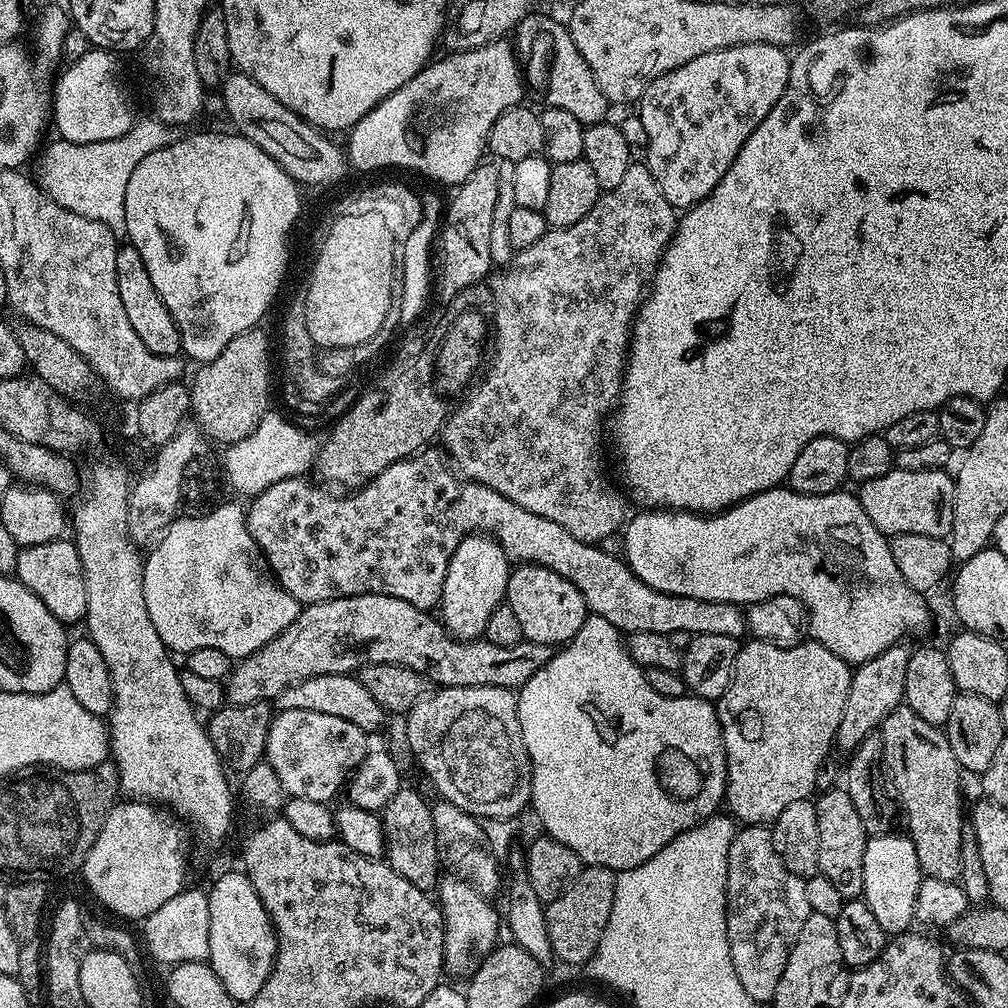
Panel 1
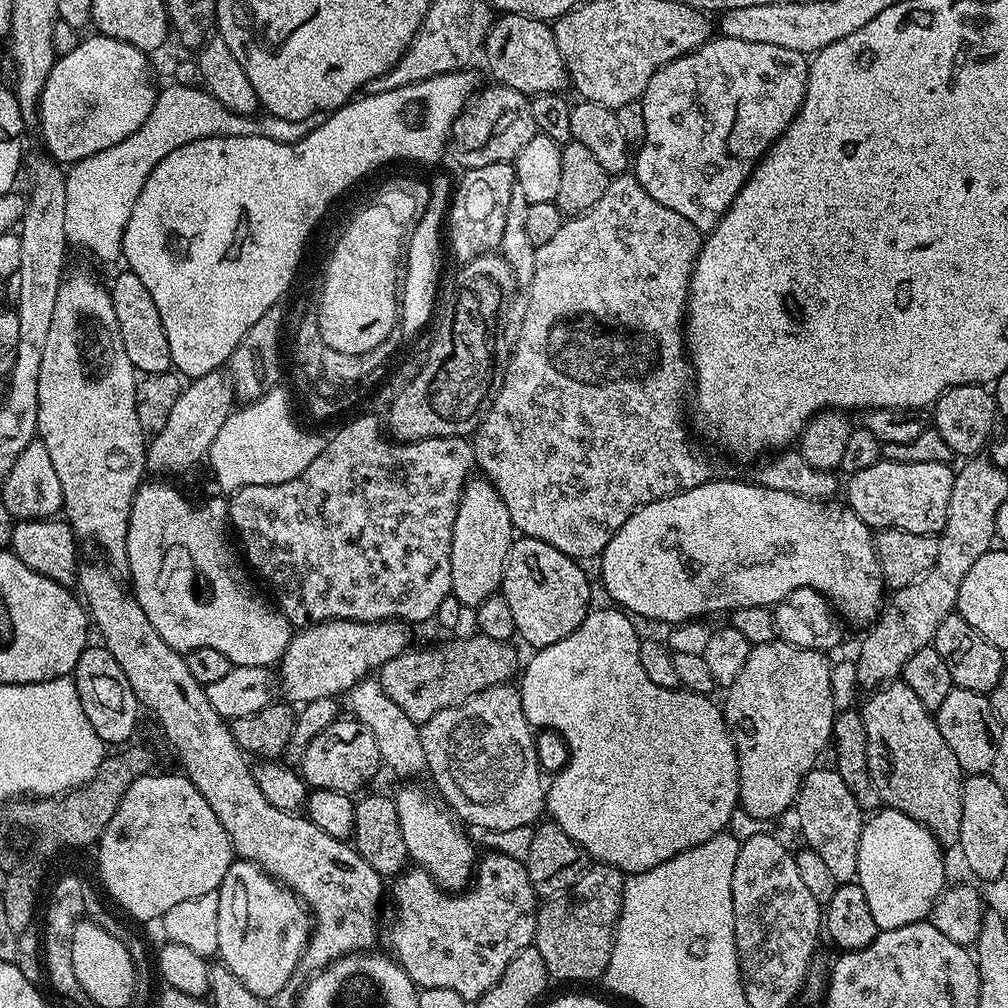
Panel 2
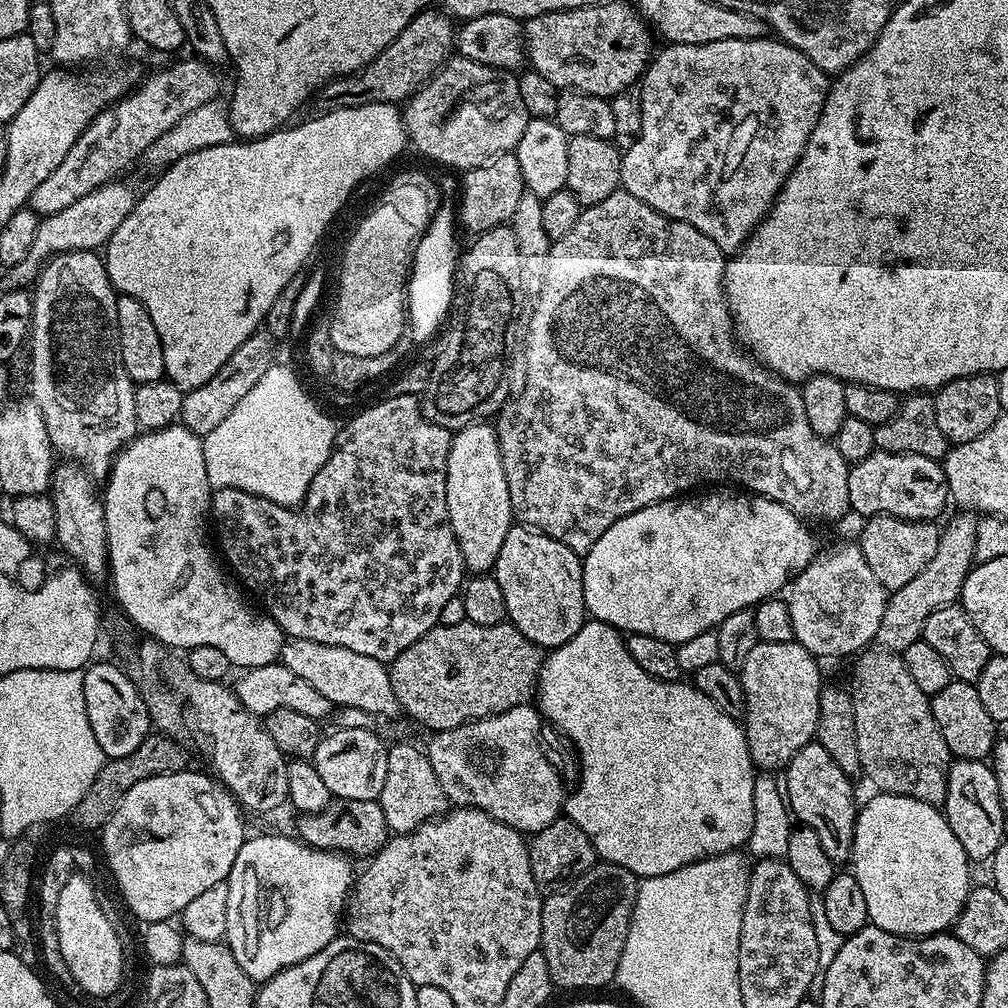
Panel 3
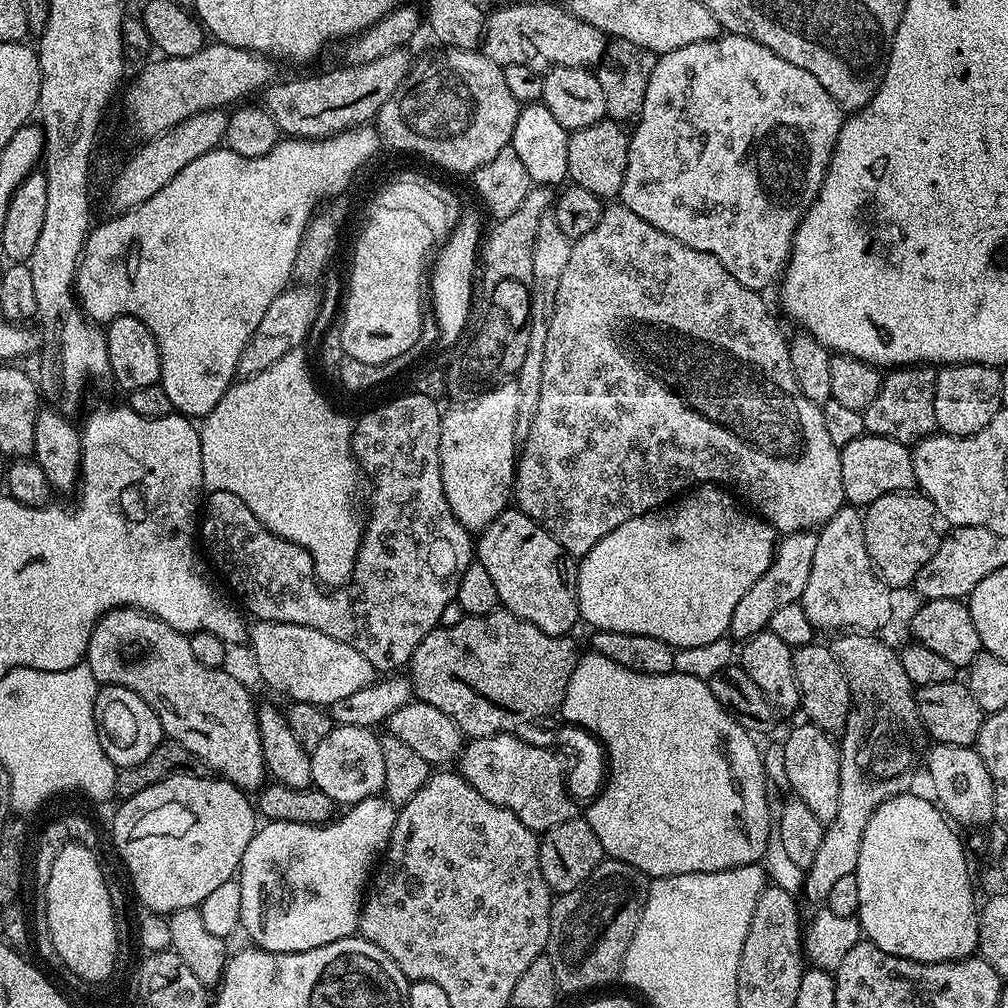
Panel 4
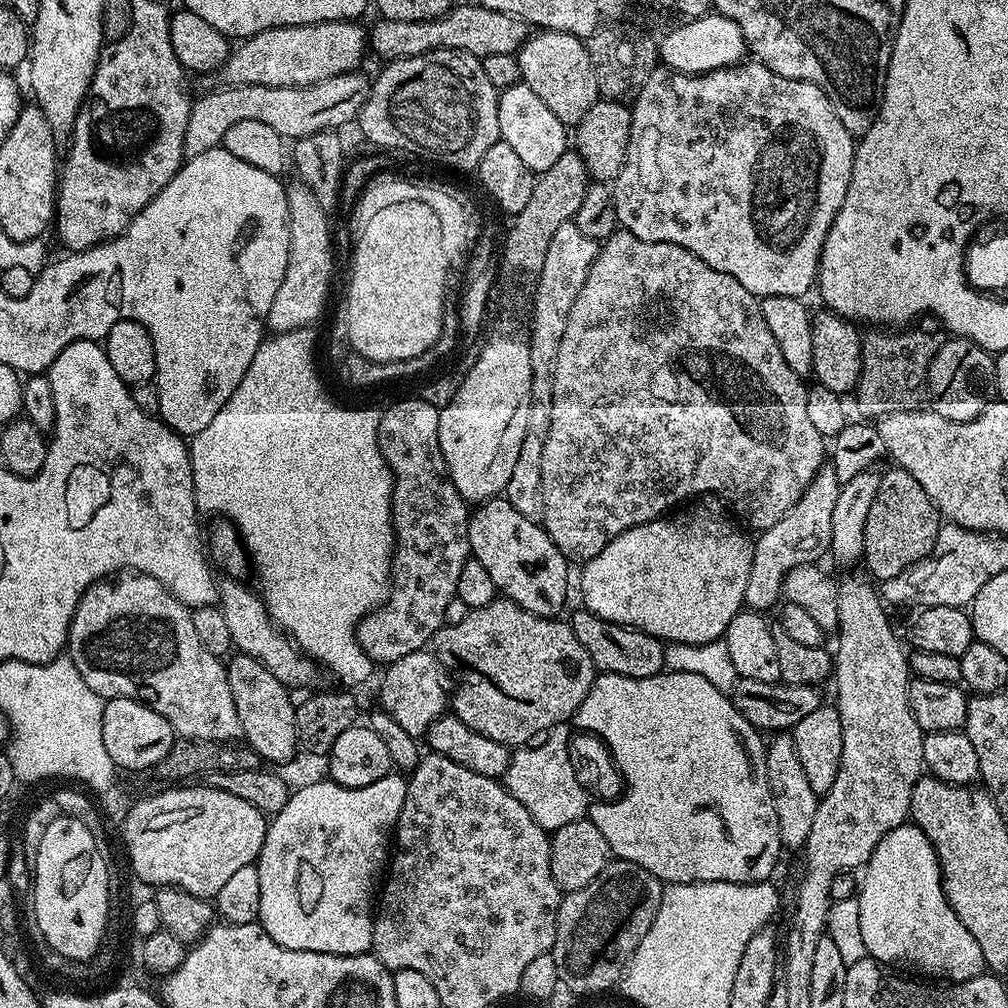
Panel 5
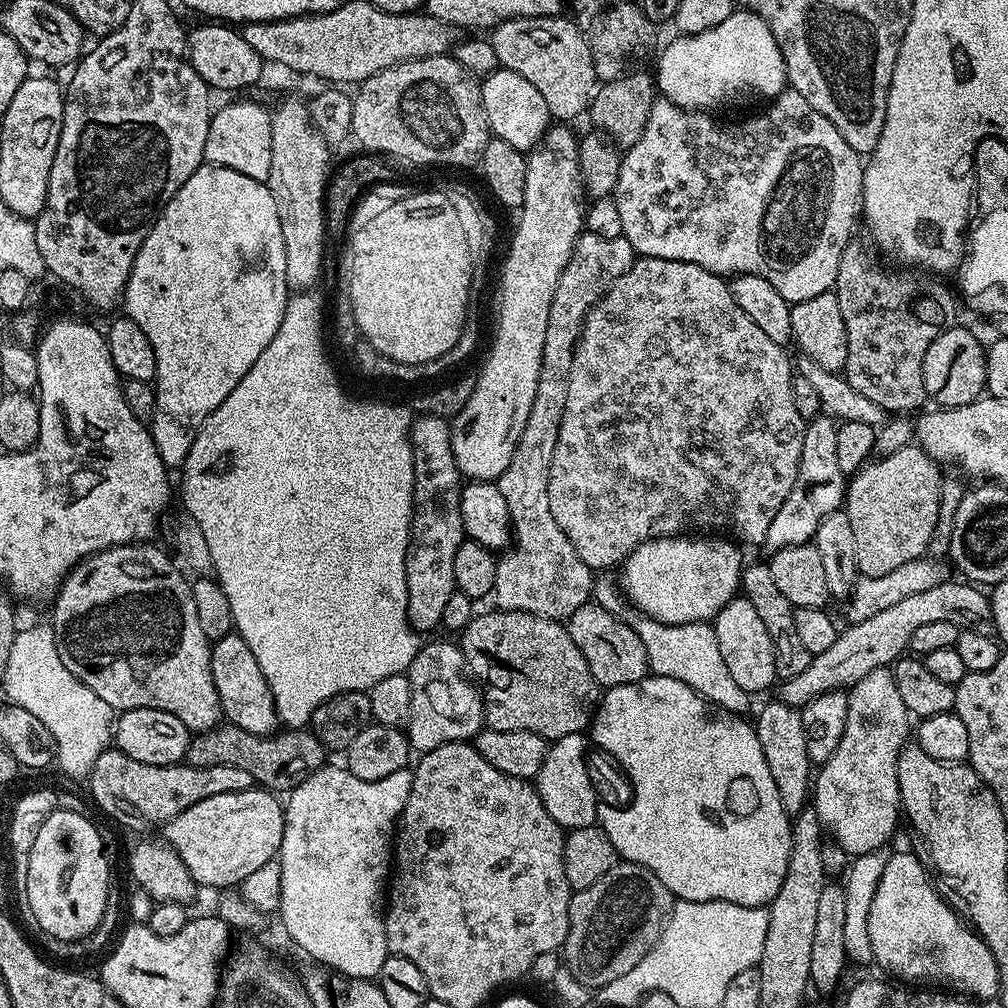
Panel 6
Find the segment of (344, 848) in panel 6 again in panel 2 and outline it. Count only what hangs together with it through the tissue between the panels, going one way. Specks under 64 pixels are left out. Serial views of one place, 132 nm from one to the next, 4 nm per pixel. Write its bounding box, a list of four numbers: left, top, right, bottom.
[218,859,310,1001]

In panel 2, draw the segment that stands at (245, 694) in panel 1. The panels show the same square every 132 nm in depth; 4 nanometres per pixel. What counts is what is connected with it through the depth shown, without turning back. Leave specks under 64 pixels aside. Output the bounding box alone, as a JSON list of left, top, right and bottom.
[278,620,409,706]

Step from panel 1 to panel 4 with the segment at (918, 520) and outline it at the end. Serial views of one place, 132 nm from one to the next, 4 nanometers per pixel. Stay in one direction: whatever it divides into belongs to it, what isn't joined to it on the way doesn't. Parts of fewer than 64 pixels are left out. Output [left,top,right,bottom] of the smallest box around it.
[840,434,916,506]

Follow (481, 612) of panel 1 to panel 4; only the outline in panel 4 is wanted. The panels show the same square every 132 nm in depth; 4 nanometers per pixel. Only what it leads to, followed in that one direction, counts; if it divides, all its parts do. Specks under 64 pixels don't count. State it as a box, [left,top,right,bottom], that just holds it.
[440,382,518,534]

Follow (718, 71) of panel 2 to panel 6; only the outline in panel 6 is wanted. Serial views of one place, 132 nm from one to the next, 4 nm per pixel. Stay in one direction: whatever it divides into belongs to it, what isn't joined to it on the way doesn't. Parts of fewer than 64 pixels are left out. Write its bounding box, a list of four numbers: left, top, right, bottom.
[614,90,865,304]

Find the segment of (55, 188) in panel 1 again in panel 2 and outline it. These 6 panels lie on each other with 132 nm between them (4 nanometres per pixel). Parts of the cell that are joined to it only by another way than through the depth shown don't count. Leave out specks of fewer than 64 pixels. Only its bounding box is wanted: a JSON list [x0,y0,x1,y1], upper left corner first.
[64,82,321,264]

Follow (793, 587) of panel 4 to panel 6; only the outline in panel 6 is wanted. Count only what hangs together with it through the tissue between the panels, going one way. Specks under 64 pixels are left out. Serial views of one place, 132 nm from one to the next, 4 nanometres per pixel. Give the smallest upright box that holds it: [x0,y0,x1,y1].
[763,414,846,553]

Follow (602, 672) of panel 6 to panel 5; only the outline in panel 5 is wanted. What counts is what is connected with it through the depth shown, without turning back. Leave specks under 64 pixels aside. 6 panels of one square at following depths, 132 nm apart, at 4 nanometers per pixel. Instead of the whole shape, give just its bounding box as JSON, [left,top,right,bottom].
[570,611,665,678]

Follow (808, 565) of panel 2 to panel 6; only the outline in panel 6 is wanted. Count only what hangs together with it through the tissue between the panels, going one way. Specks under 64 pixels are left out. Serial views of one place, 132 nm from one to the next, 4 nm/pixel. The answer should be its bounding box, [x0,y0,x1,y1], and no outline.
[618,534,746,624]

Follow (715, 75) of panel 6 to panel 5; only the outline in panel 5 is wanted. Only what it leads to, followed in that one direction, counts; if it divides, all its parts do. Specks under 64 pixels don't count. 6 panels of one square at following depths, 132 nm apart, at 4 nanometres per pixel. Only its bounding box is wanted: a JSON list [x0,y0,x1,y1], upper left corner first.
[658,14,746,76]

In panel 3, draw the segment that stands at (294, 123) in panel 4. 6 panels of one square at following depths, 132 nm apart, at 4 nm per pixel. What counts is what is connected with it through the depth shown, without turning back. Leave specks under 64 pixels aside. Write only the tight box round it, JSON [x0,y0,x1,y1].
[319,10,456,108]

